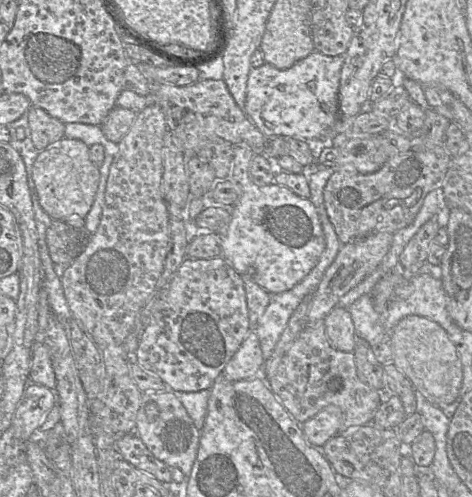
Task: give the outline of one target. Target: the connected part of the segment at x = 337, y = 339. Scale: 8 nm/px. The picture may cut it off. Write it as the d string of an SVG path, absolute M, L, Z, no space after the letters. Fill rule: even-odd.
M334 307L324 320L331 346L339 351L354 353L357 335L349 309Z

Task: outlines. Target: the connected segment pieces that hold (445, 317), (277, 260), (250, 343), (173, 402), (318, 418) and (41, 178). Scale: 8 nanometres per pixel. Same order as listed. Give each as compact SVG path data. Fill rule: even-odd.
M418 273L414 278L414 292L403 302L392 302L380 315L386 332L390 332L404 317L417 315L439 325L455 323L448 311L448 296L442 280L431 273Z
M235 144L231 179L241 188L241 197L231 208L231 218L225 229L219 232L222 256L239 275L246 275L271 295L293 288L318 263L326 241L316 207L310 199L295 194L286 186L274 183L257 185L250 177L250 165L255 154L247 144Z
M251 330L226 364L220 376L232 381L250 379L259 375L264 365L265 359L258 336Z
M165 389L142 392L136 416L135 433L156 458L170 468L179 468L188 479L197 456L200 431L173 391ZM149 402L155 402L158 405L159 416L157 419L149 420L146 416L145 407Z
M329 405L302 424L302 430L309 444L321 448L329 439L341 432L343 412L335 405Z
M64 137L40 151L32 169L39 203L53 220L71 215L85 218L98 190L100 172L90 159L89 147L78 139Z

